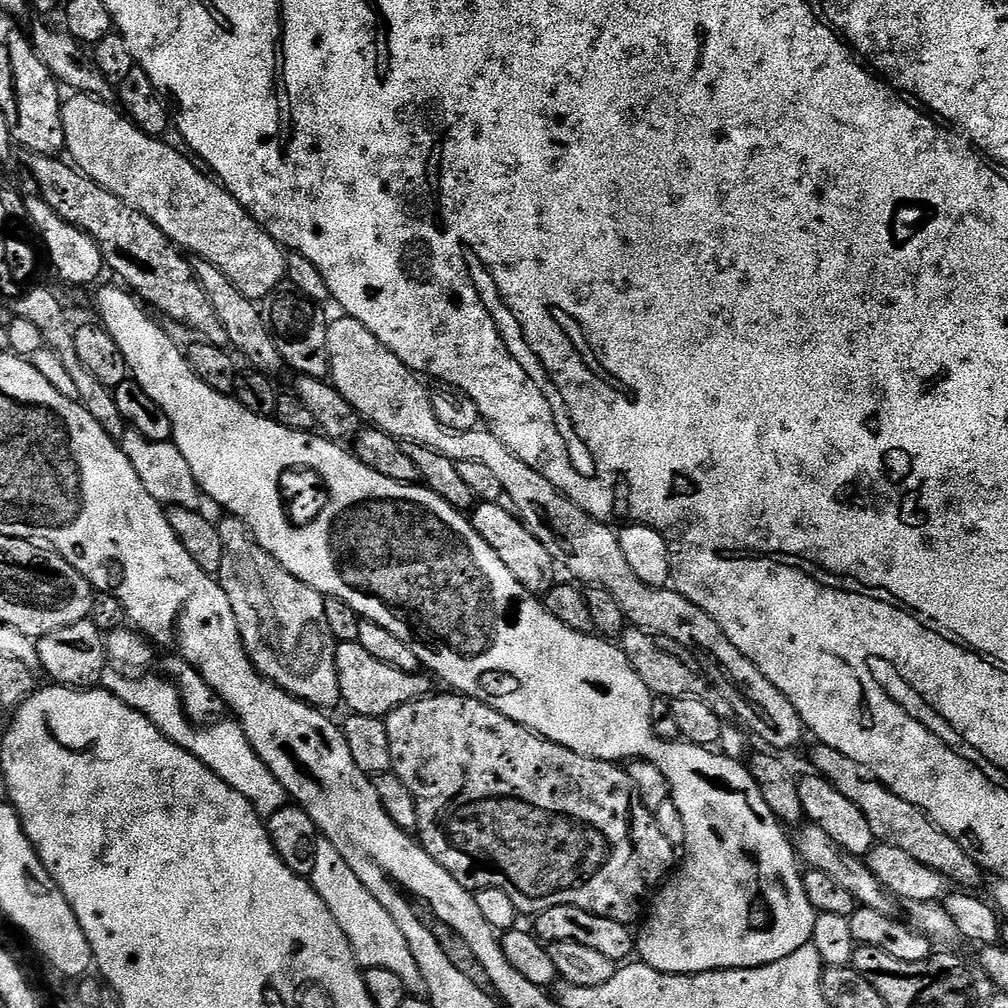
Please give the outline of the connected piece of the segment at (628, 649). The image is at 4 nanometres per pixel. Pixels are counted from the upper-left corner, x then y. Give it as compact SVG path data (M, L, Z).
M635 626L625 627L623 635L618 640L619 647L623 648L630 666L646 682L646 686L652 691L653 697L668 696L672 700L680 700L684 696L698 698L718 714L722 722L728 722L733 719L734 708L732 704L708 681L706 673L700 669L700 664L692 649L683 648L678 642L674 642L665 636L657 636L651 632L645 632L643 628Z

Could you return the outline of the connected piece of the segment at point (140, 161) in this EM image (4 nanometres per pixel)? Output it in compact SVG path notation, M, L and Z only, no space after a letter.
M73 93L69 97L63 101L60 112L65 151L75 167L98 182L98 186L109 190L110 194L118 194L118 198L134 206L134 210L146 214L146 218L150 218L150 222L154 222L154 226L158 226L158 230L162 230L162 234L166 234L166 238L177 248L206 262L214 262L214 266L218 266L218 270L222 270L222 274L226 274L226 278L230 278L230 282L234 282L246 298L263 301L263 296L271 297L277 291L275 288L285 283L285 249L226 191L223 184L207 171L204 173L194 166L189 157L166 146L160 138L138 130L111 103L84 93Z

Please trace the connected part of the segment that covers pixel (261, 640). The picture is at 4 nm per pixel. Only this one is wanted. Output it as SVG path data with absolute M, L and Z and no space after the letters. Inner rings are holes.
M225 515L224 521L219 521L220 537L222 538L222 566L218 573L218 579L222 590L226 590L226 598L230 598L230 606L234 606L234 618L238 618L238 630L242 634L242 642L244 649L252 657L252 663L256 665L257 672L266 679L277 684L278 687L284 689L290 696L296 697L298 700L303 700L306 704L311 704L321 710L329 710L335 704L341 703L340 687L338 686L338 670L336 669L336 645L338 641L334 638L334 634L330 634L330 626L326 622L326 606L325 595L323 592L314 590L306 582L302 582L298 578L294 578L294 574L290 574L290 570L286 570L279 562L267 552L259 542L252 537L247 526L236 517Z

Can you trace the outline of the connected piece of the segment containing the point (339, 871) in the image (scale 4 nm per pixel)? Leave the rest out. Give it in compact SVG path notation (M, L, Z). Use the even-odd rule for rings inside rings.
M323 838L318 839L318 854L314 858L314 870L310 879L322 902L330 906L330 914L334 914L342 934L346 934L361 969L391 970L398 974L398 978L402 978L409 993L420 994L425 991L424 979L414 962L414 954L410 954L406 938L402 938L402 930L398 930L398 922L394 922L386 906L382 906L382 902L378 902L378 898L374 898L374 894L370 894L362 882L358 882L358 874L346 866L332 843Z

